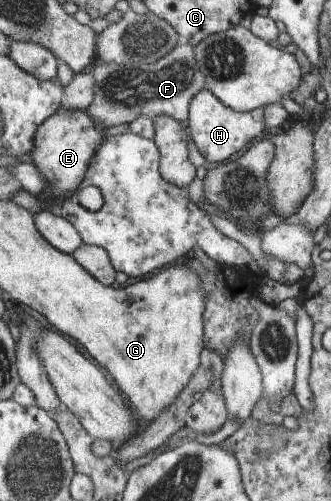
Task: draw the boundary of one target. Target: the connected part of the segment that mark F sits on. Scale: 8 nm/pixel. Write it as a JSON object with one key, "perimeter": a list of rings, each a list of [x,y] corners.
{"perimeter":[[[190,43],[178,44],[170,55],[150,67],[98,61],[91,70],[96,79],[96,99],[87,112],[103,128],[130,125],[143,116],[155,120],[159,116],[168,115],[186,123],[190,120],[190,103],[206,88],[206,77],[198,67],[195,49]]]}

